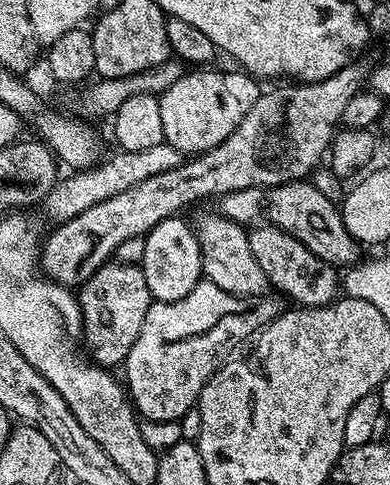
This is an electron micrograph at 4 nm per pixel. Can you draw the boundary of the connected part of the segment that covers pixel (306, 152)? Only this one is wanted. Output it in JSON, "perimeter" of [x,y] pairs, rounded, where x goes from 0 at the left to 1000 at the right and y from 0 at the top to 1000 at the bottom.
{"perimeter":[[[913,120],[897,132],[887,132],[874,144],[864,144],[864,153],[854,153],[831,165],[815,165],[800,173],[779,173],[767,169],[746,169],[733,177],[738,181],[705,181],[697,190],[677,188],[659,202],[659,210],[649,210],[649,219],[638,227],[638,235],[628,235],[628,243],[608,260],[608,268],[597,276],[587,276],[587,285],[577,285],[577,293],[567,293],[546,309],[503,320],[497,326],[472,328],[464,342],[454,342],[444,351],[423,351],[423,359],[392,359],[392,367],[372,367],[372,375],[362,375],[351,384],[341,384],[331,392],[321,392],[310,400],[300,400],[290,408],[279,408],[269,416],[249,416],[238,425],[228,425],[228,433],[218,433],[208,441],[197,441],[197,449],[177,449],[159,456],[149,464],[151,470],[131,489],[105,507],[105,544],[115,555],[118,567],[138,577],[146,586],[169,586],[174,590],[210,590],[228,571],[233,571],[249,555],[269,542],[277,542],[292,530],[300,507],[310,507],[310,499],[321,499],[321,491],[341,491],[344,487],[374,487],[392,466],[403,466],[418,454],[431,454],[436,445],[459,445],[467,429],[487,425],[497,412],[521,412],[528,404],[559,408],[587,396],[608,392],[628,392],[631,388],[705,388],[713,379],[744,379],[749,375],[774,373],[779,367],[795,365],[800,357],[821,344],[828,320],[841,320],[844,307],[851,303],[864,266],[872,262],[879,237],[885,235],[885,219],[895,219],[895,202],[905,202],[918,190],[933,188],[936,175],[951,163],[956,132],[933,120]]]}

